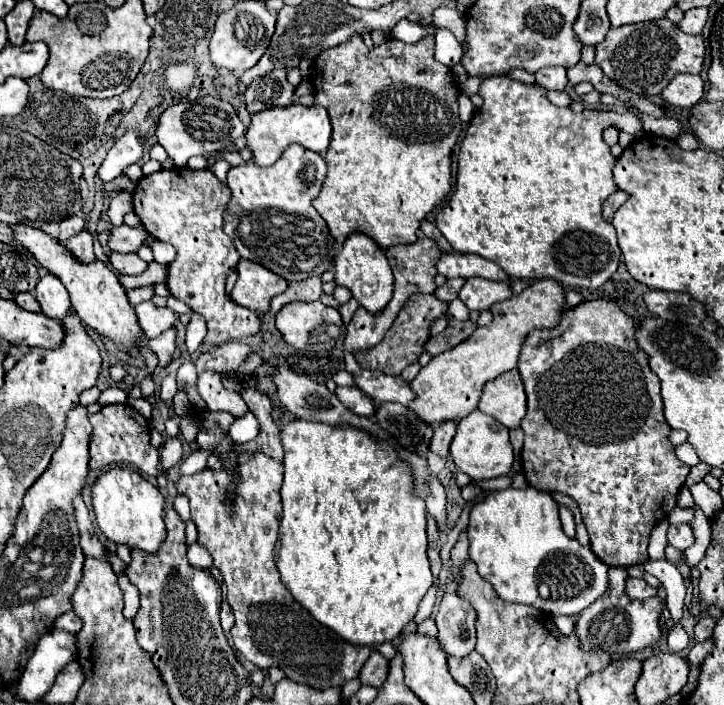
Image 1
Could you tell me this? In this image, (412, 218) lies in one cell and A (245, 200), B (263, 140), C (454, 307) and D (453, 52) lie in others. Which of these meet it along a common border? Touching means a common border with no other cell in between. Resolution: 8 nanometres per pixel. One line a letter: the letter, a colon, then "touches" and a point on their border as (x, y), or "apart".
A: touches (315, 198)
B: touches (330, 124)
C: apart
D: touches (435, 56)

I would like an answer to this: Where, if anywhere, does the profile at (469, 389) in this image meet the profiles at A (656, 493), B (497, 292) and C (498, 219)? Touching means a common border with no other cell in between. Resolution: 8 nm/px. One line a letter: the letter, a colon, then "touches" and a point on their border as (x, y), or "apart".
A: touches (530, 331)
B: touches (501, 301)
C: touches (551, 279)

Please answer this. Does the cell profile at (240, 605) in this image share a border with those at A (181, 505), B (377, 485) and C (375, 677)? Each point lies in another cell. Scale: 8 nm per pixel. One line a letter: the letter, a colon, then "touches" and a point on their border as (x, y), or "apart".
A: touches (188, 502)
B: touches (311, 614)
C: touches (364, 663)

